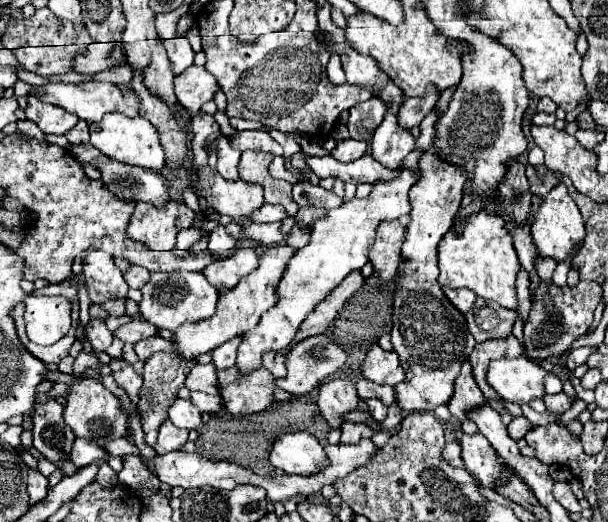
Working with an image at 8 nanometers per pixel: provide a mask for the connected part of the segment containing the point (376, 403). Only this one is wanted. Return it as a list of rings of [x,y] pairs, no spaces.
[[[372,398],[372,400],[366,400],[366,404],[368,404],[368,412],[372,414],[372,418],[374,418],[376,422],[382,422],[382,420],[386,418],[388,408],[386,408],[386,406],[384,406],[380,400]]]

